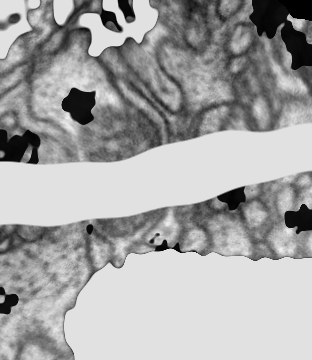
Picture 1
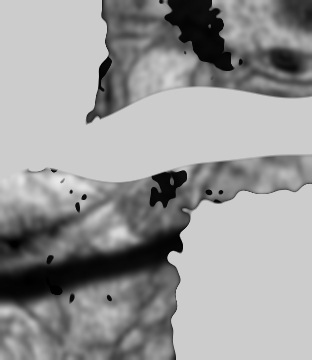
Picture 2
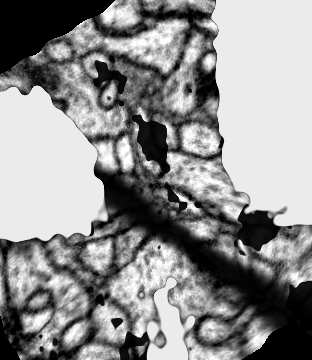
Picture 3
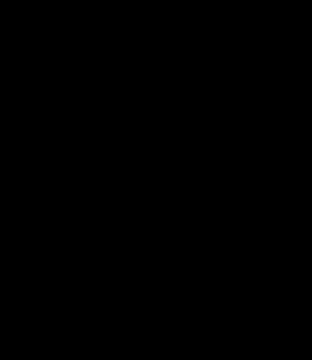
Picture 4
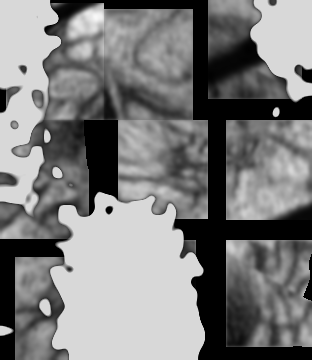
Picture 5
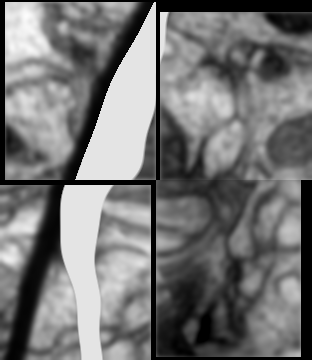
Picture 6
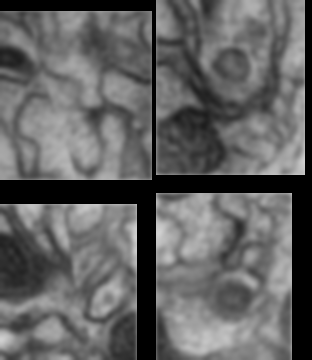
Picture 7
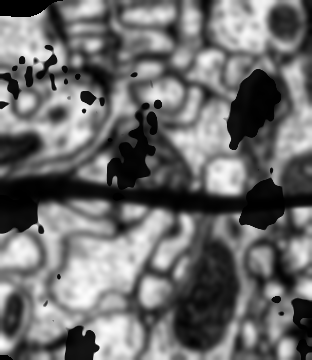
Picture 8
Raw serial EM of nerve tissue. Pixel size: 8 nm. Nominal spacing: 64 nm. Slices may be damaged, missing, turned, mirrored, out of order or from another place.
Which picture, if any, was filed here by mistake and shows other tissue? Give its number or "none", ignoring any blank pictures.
none

